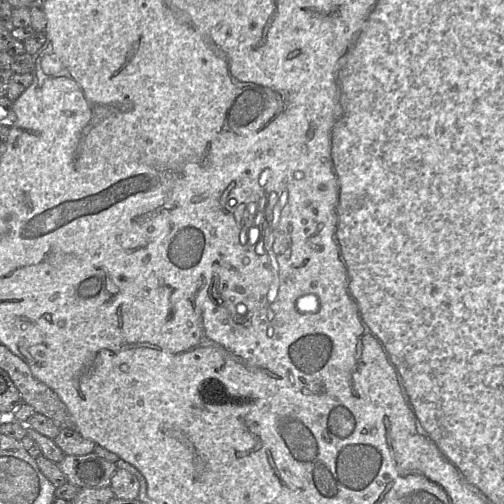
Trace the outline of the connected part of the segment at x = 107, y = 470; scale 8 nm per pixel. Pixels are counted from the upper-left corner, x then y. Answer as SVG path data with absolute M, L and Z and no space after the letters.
M95 452L84 455L65 455L58 463L69 483L79 488L109 487L111 478L117 470L115 463L110 462Z

